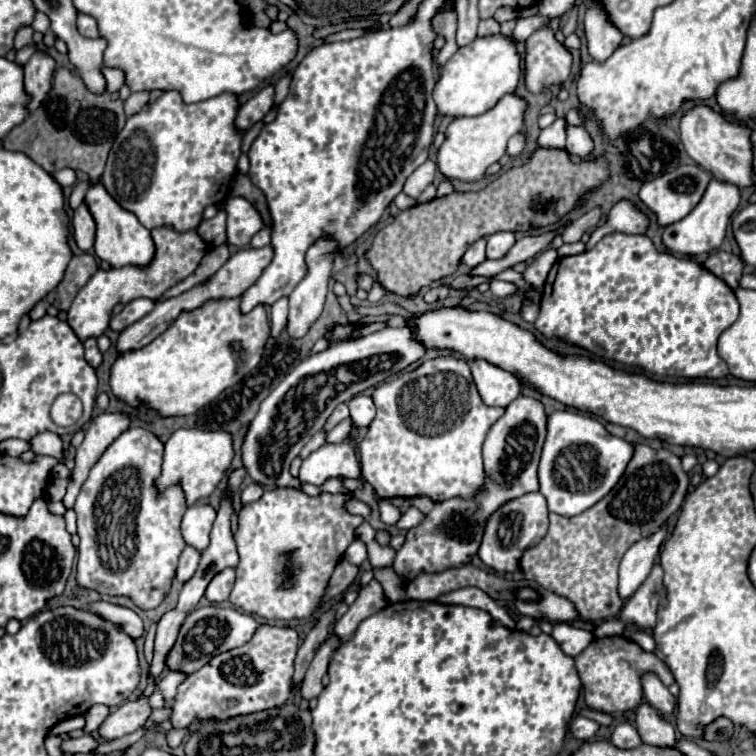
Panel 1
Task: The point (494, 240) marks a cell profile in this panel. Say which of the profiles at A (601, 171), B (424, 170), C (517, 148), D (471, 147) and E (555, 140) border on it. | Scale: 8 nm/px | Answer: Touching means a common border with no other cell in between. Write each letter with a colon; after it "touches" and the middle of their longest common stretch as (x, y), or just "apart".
A: touches (501, 231)
B: apart
C: apart
D: apart
E: apart

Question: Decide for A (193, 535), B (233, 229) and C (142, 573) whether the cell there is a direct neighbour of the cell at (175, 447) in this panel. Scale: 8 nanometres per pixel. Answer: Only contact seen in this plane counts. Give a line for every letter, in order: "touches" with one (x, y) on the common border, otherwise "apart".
A: touches (197, 502)
B: apart
C: touches (173, 483)

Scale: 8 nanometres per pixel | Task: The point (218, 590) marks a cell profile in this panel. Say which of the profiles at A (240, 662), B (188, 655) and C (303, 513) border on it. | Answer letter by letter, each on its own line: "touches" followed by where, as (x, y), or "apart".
A: apart
B: touches (217, 604)
C: touches (233, 585)

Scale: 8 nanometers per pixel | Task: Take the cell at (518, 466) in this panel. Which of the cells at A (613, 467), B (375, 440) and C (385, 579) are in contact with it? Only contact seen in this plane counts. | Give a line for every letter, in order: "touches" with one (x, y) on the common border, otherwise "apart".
A: touches (541, 453)
B: touches (483, 466)
C: touches (398, 575)

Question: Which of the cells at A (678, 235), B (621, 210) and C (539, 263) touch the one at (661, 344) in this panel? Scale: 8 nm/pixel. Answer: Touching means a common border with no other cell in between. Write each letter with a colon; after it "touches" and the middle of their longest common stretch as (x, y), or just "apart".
A: touches (681, 255)
B: touches (613, 233)
C: touches (549, 271)

